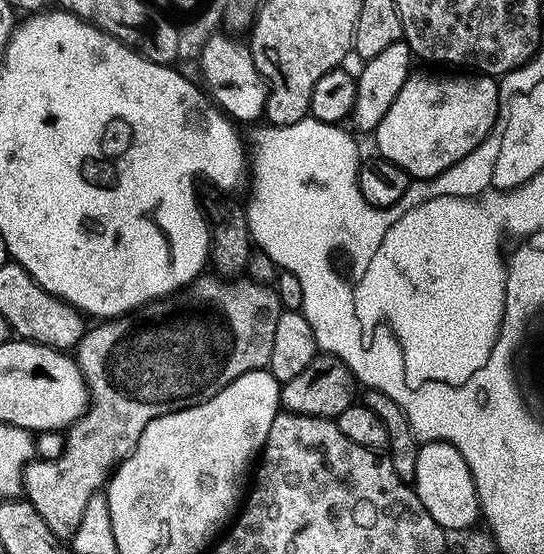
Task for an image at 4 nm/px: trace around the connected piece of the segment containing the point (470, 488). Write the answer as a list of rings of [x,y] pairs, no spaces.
[[[431,440],[420,445],[412,483],[421,504],[444,531],[465,530],[480,521],[482,509],[479,507],[475,480],[464,456],[451,443]]]

